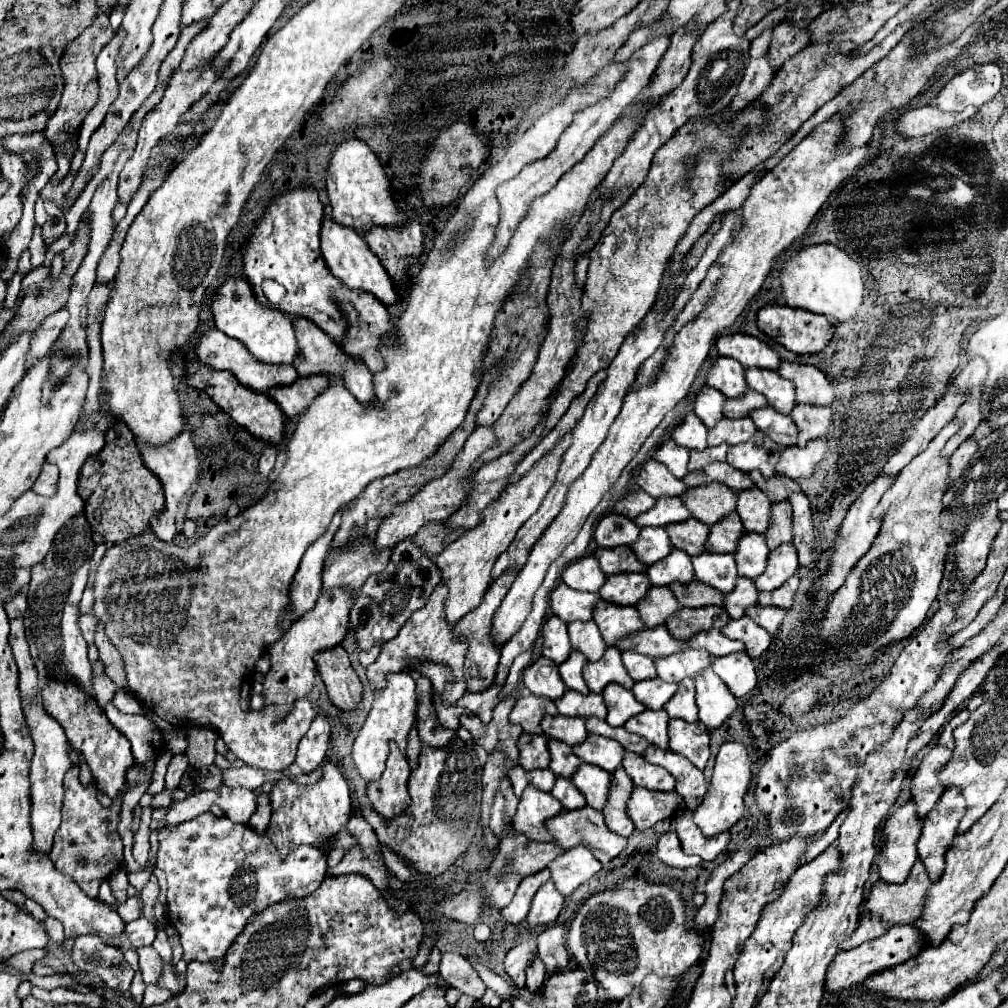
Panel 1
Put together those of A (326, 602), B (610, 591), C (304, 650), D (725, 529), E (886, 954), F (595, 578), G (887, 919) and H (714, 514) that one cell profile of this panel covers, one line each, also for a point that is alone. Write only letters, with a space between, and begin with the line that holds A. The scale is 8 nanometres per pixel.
A C
B
D
E
F
G
H

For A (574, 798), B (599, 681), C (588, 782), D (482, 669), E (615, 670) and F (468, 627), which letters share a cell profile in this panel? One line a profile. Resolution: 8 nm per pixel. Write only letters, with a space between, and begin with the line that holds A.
A
B E
C
D F

